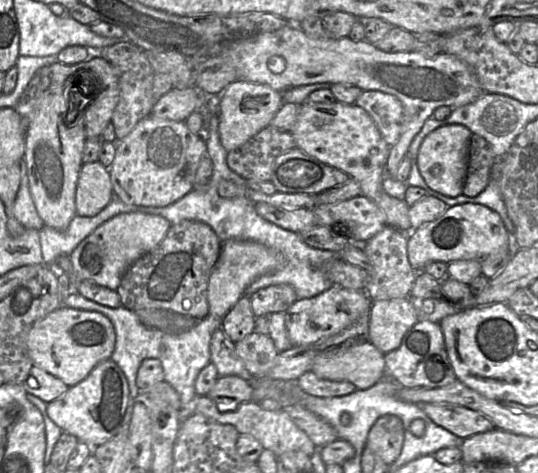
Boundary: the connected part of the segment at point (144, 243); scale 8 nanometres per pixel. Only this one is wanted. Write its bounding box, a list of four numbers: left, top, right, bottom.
[69,212,171,290]

